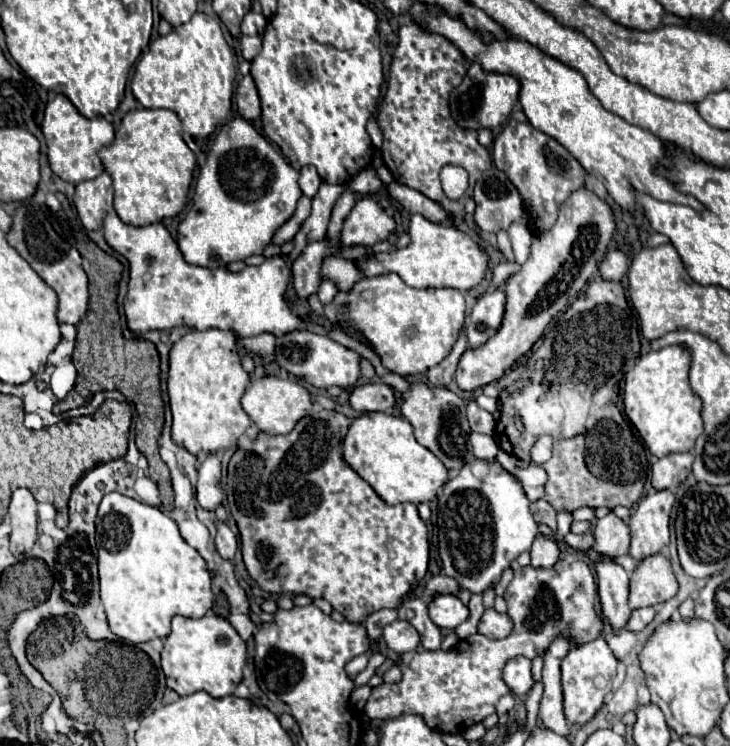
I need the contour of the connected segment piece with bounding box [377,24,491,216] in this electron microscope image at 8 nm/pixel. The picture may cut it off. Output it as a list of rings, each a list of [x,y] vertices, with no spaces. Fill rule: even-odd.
[[[417,24],[401,26],[399,44],[391,62],[387,94],[377,112],[377,124],[383,132],[381,152],[393,178],[423,192],[455,216],[463,216],[463,206],[471,196],[475,180],[483,170],[491,168],[491,156],[487,148],[477,142],[477,132],[455,126],[455,120],[449,114],[447,94],[463,80],[465,72],[465,58],[453,42],[443,36],[429,34]],[[445,164],[461,166],[469,174],[469,190],[459,200],[449,200],[441,190],[439,172]]]

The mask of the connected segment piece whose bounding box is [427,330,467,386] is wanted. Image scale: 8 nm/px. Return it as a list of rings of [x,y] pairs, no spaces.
[[[461,330],[461,336],[455,342],[453,350],[449,352],[449,356],[441,364],[429,368],[429,372],[427,372],[429,384],[433,384],[433,386],[447,386],[453,380],[457,364],[459,364],[459,358],[463,356],[465,350],[467,350],[467,338],[465,338],[465,330]]]

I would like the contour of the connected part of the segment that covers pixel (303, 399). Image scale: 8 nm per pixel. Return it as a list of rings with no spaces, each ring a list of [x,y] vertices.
[[[263,376],[251,384],[251,388],[245,390],[241,398],[241,406],[247,412],[247,416],[253,420],[253,424],[267,434],[289,434],[295,424],[309,414],[311,410],[311,398],[305,386],[301,386],[297,380],[281,380],[277,376]]]

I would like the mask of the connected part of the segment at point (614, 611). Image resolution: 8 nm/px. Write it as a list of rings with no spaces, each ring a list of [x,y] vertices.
[[[609,558],[599,560],[597,562],[597,586],[599,586],[603,620],[613,628],[613,632],[623,630],[631,618],[631,608],[627,602],[627,596],[629,596],[627,572]]]

